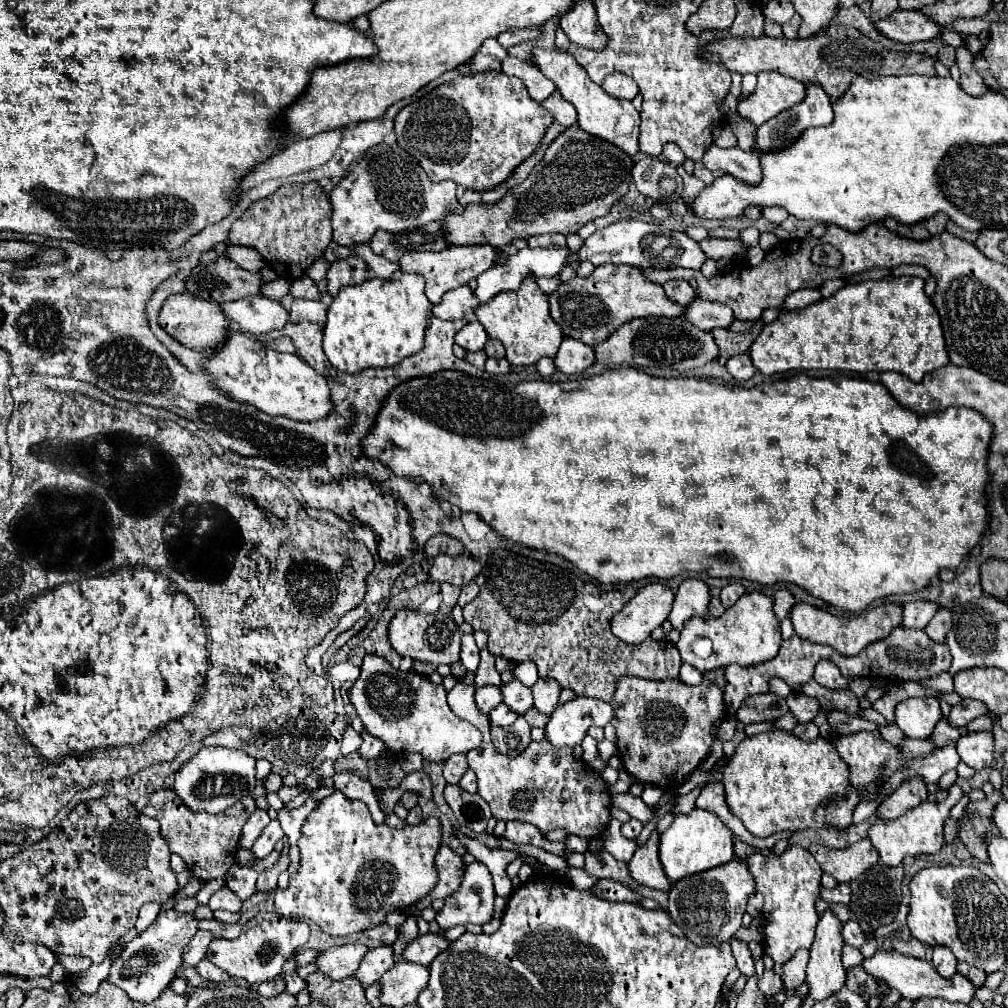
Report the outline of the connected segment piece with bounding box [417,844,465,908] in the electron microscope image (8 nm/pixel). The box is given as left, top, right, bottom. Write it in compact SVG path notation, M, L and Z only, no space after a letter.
M443 844L439 848L435 864L439 870L439 882L437 882L435 890L431 890L431 894L427 898L423 898L423 902L417 902L417 908L429 906L431 900L435 900L435 898L447 898L447 896L455 894L463 882L463 874L465 874L463 856L459 856L447 844Z

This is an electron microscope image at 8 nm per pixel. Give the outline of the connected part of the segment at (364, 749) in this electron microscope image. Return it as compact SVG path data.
M363 732L363 744L361 744L361 748L359 748L359 754L361 754L363 758L367 758L367 760L377 758L383 750L385 750L385 744L383 744L379 738Z

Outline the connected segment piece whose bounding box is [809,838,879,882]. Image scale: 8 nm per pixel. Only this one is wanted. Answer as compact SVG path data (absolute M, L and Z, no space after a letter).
M869 838L859 840L857 844L847 846L843 850L827 848L823 844L811 844L809 852L819 862L821 870L831 874L837 882L851 882L863 870L867 870L879 862L879 854L871 846Z

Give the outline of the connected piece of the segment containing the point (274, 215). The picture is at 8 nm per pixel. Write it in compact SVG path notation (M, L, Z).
M317 182L285 184L275 194L253 202L241 218L237 218L229 232L229 244L247 246L261 254L271 270L283 278L297 280L307 268L323 256L331 242L331 206Z

